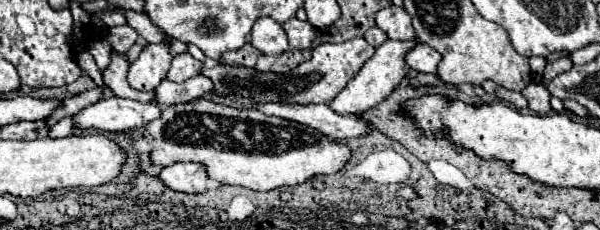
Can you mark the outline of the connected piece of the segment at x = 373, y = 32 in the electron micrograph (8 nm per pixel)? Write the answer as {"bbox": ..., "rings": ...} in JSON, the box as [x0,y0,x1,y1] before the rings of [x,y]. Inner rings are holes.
{"bbox":[365,27,389,47],"rings":[[[373,27],[373,29],[369,29],[369,31],[365,33],[365,39],[367,39],[373,47],[379,47],[379,45],[383,45],[389,37],[387,37],[387,33],[381,31],[379,27]]]}

